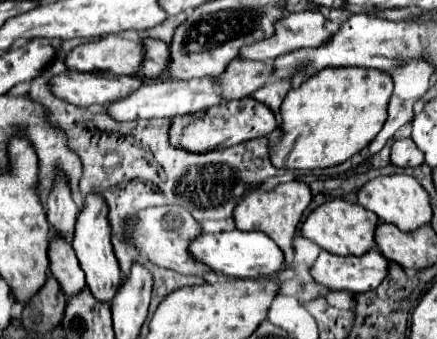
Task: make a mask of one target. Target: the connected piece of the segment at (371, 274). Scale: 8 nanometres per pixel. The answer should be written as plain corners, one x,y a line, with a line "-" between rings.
378,249
366,253
366,257
338,257
322,251
310,273
328,289
366,293
384,281
386,269
388,259

